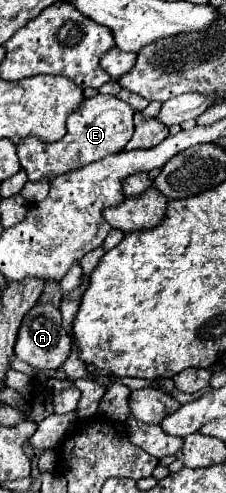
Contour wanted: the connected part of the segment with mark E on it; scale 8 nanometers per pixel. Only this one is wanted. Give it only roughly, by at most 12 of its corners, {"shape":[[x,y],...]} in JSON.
{"shape":[[116,96],[84,98],[62,140],[16,144],[30,182],[122,152],[134,110]]}

